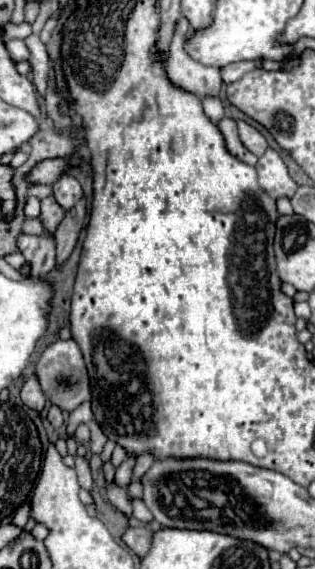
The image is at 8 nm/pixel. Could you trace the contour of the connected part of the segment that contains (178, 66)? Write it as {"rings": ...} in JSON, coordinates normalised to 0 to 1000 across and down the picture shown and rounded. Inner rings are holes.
{"rings":[[[590,32],[571,35],[571,46],[559,46],[559,67],[546,70],[546,95],[533,98],[533,116],[527,116],[527,134],[533,141],[603,162],[622,165],[629,172],[654,169],[692,169],[705,144],[698,144],[698,123],[673,116],[648,116],[622,105],[610,105],[584,91],[584,70],[603,60],[603,42]]]}

